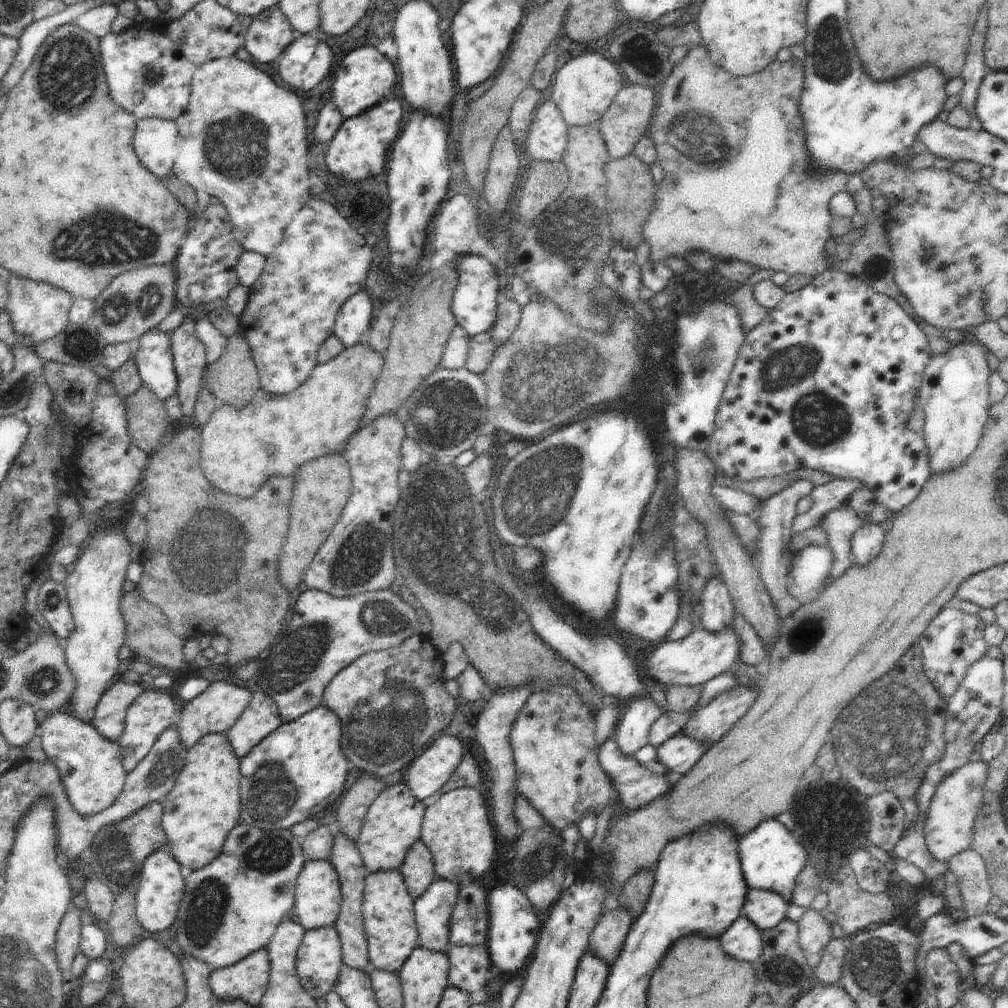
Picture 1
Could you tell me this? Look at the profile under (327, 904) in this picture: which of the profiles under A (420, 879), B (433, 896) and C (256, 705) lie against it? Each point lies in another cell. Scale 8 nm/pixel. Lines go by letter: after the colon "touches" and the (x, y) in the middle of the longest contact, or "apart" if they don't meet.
A: apart
B: apart
C: apart

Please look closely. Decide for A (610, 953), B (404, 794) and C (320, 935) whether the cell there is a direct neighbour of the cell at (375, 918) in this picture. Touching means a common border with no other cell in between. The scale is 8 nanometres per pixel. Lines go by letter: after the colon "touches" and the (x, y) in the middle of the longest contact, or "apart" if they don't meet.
A: apart
B: touches (384, 870)
C: apart

